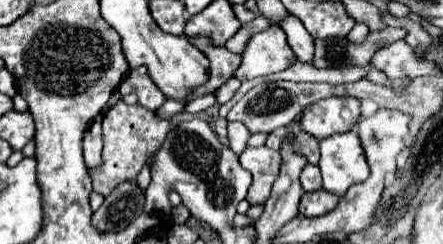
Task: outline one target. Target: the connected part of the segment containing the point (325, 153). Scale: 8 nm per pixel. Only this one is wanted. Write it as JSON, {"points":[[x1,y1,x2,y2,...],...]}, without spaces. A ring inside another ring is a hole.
{"points":[[346,132,346,134,334,134,324,140,320,140,320,162,318,162,324,178,324,190,336,192,338,196,344,196,346,190,358,182,364,182,370,174,370,168,366,164,366,154,362,152,362,142,358,140,358,134]]}

